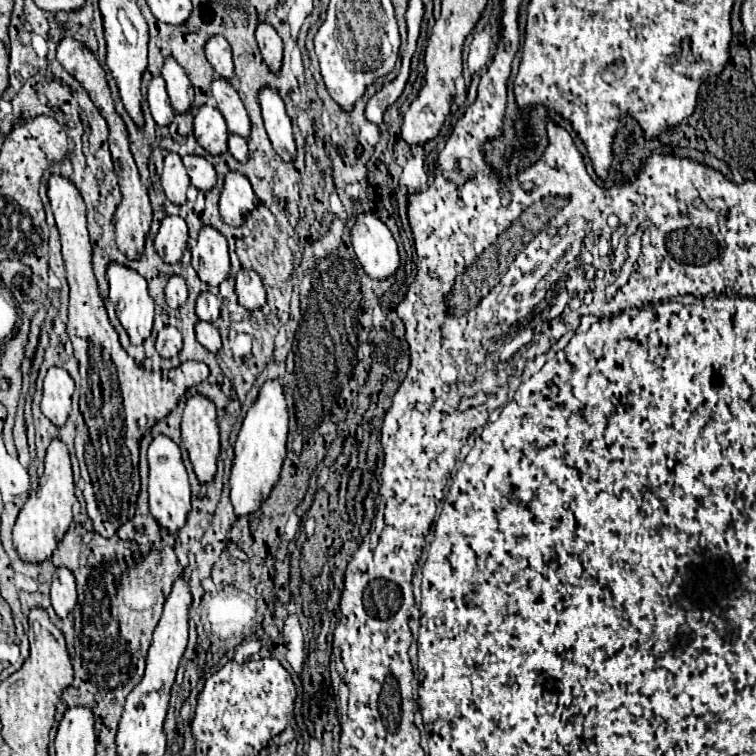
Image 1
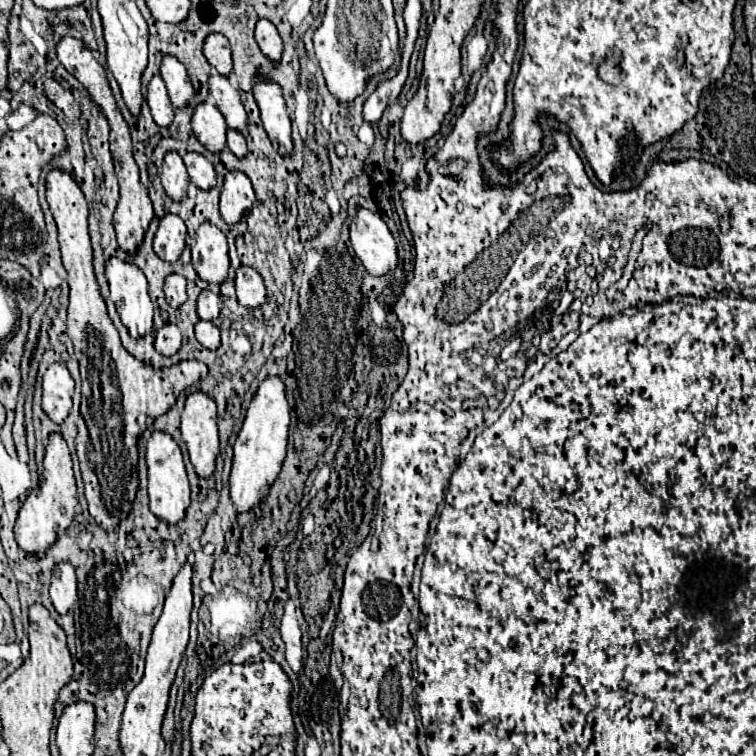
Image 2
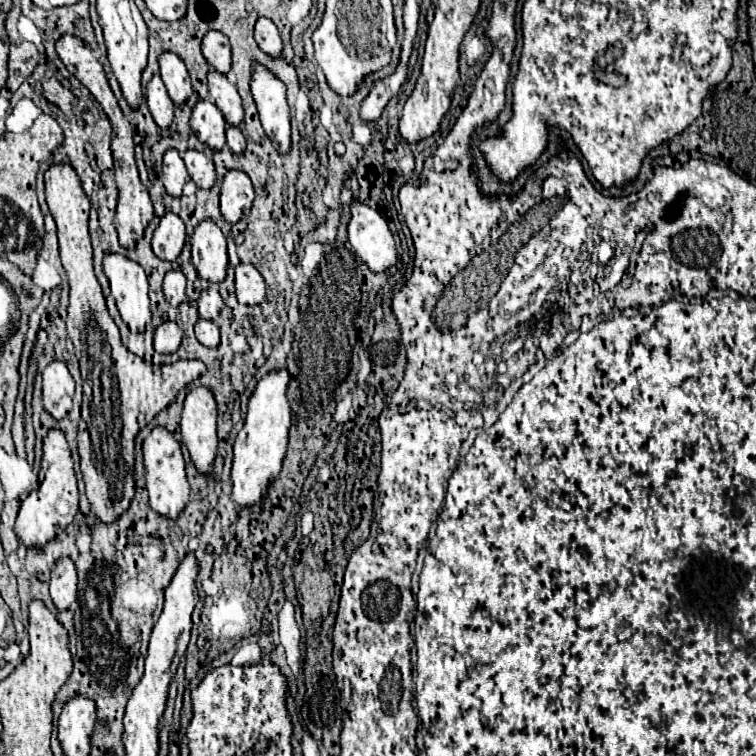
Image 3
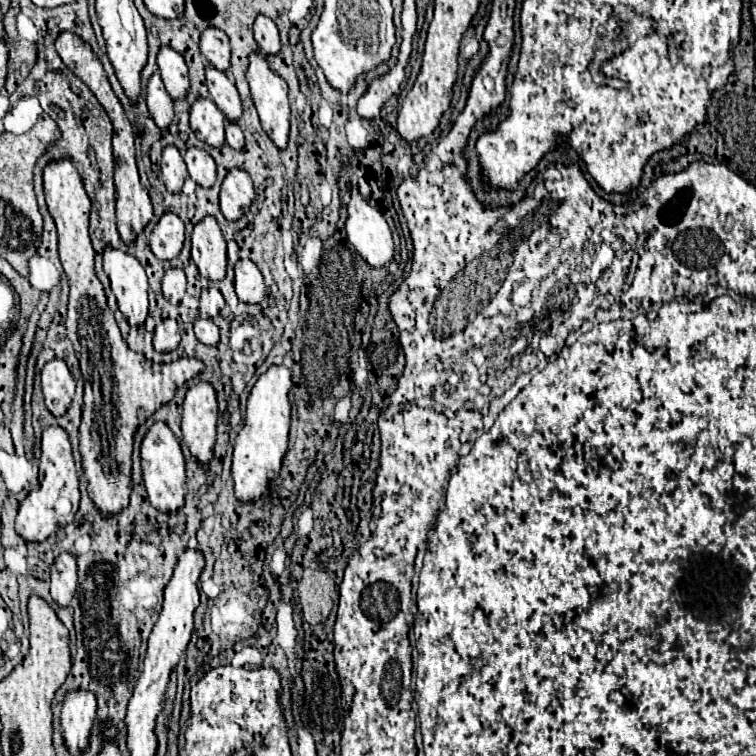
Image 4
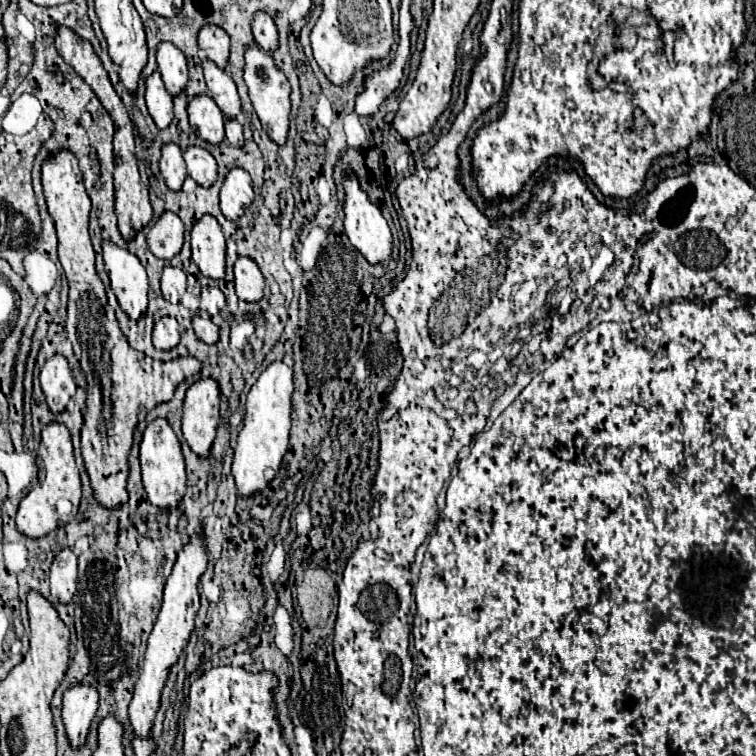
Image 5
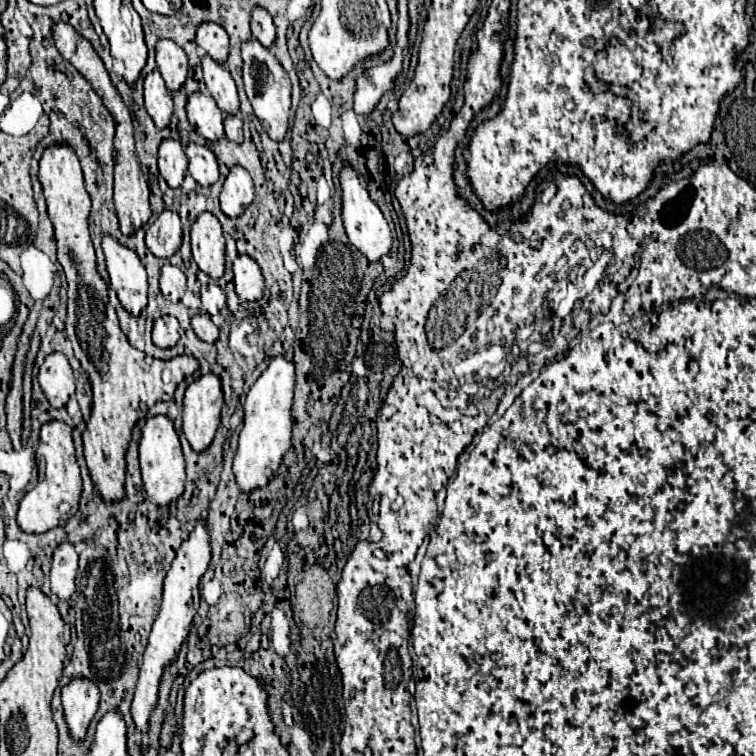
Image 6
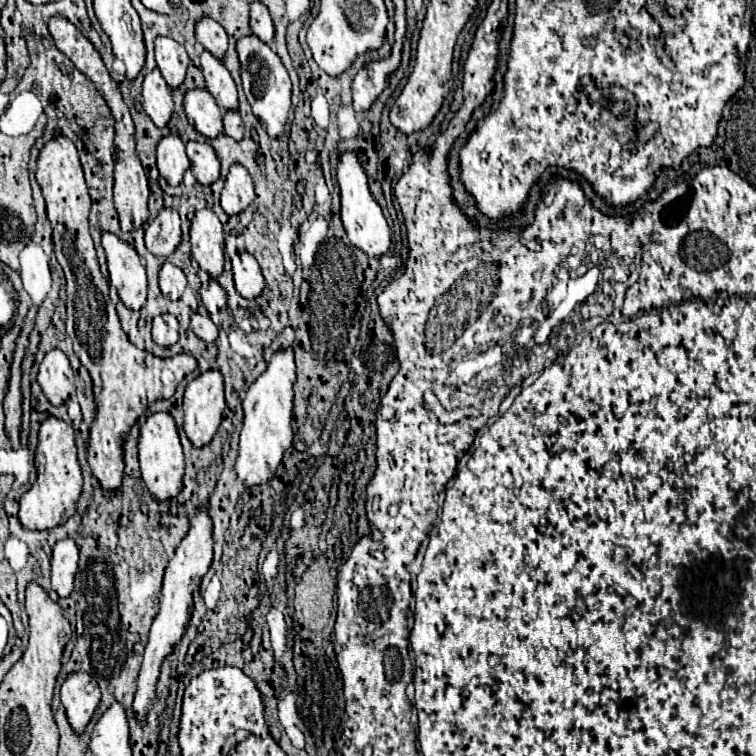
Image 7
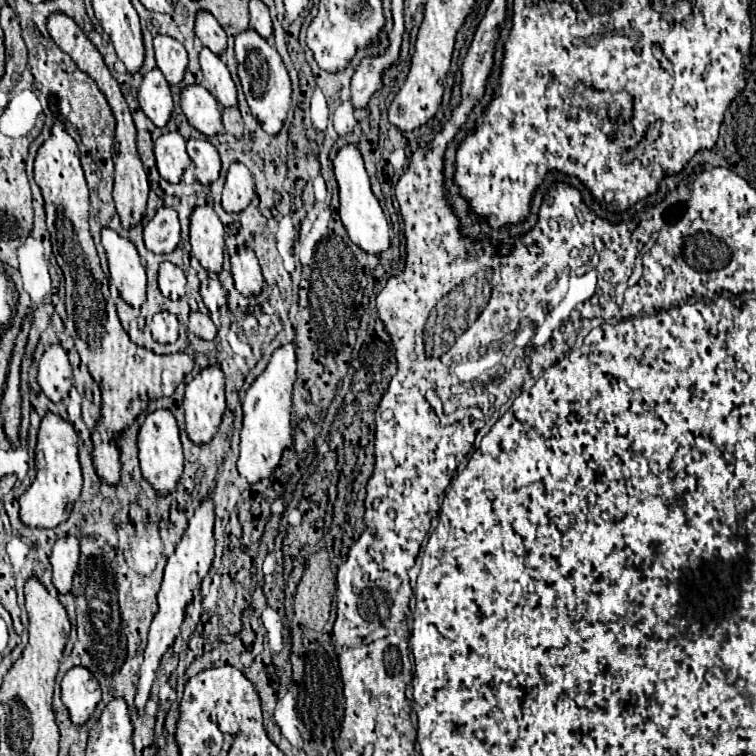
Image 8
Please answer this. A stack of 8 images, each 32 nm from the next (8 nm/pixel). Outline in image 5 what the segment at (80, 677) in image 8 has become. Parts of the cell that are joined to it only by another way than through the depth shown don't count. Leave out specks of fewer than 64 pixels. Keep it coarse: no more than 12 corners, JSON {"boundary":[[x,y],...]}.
{"boundary":[[72,684],[62,720],[72,746],[82,746],[98,710],[90,684]]}

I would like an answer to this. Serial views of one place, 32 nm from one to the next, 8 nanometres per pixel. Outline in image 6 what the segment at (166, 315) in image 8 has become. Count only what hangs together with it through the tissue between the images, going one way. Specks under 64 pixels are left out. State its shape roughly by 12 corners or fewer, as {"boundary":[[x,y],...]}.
{"boundary":[[174,316],[154,320],[152,342],[172,348],[178,342]]}

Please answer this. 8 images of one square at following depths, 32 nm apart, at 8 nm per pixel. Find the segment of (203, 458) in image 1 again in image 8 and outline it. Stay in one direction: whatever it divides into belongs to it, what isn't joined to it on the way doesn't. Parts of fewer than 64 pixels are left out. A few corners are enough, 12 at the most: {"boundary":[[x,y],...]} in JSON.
{"boundary":[[218,364],[186,384],[186,434],[210,442],[226,410]]}

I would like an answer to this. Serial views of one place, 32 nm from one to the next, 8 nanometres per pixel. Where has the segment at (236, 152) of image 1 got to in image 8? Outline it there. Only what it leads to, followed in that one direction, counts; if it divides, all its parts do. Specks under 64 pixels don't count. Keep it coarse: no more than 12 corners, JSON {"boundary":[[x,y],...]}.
{"boundary":[[220,106],[226,132],[240,138],[244,128],[240,110]]}

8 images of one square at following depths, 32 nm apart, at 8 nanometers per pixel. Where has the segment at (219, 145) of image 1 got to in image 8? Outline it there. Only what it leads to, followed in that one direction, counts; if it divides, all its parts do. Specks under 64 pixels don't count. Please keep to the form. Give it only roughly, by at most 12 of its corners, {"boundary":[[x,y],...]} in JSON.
{"boundary":[[202,84],[180,94],[188,122],[202,134],[222,130],[218,102]]}

